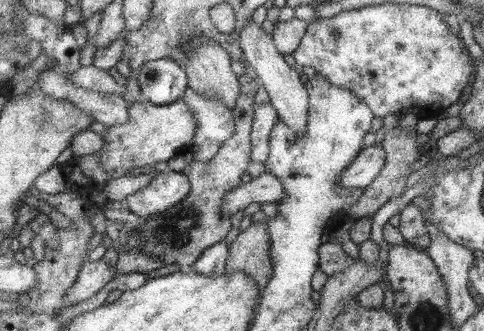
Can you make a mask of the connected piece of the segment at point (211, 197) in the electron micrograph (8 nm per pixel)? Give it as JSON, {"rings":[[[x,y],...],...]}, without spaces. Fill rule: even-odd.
{"rings":[[[243,74],[238,78],[240,94],[233,108],[234,136],[228,138],[218,150],[214,158],[207,162],[192,161],[188,168],[189,183],[192,184],[190,195],[180,205],[142,218],[140,228],[132,230],[137,234],[140,230],[141,244],[132,249],[134,254],[148,254],[162,262],[162,266],[176,264],[183,269],[191,269],[203,256],[206,249],[217,245],[230,232],[230,218],[222,213],[226,197],[243,184],[241,176],[248,169],[250,154],[253,152],[254,94],[258,90],[258,82],[250,75]]]}

